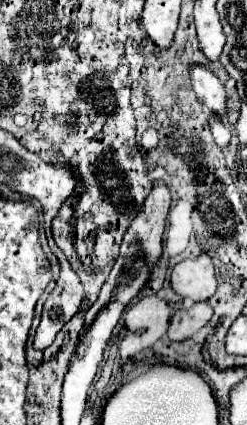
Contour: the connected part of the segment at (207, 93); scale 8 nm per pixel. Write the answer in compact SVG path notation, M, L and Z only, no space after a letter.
M191 66L191 80L197 98L207 106L207 110L219 120L227 120L227 92L217 76L207 66Z

